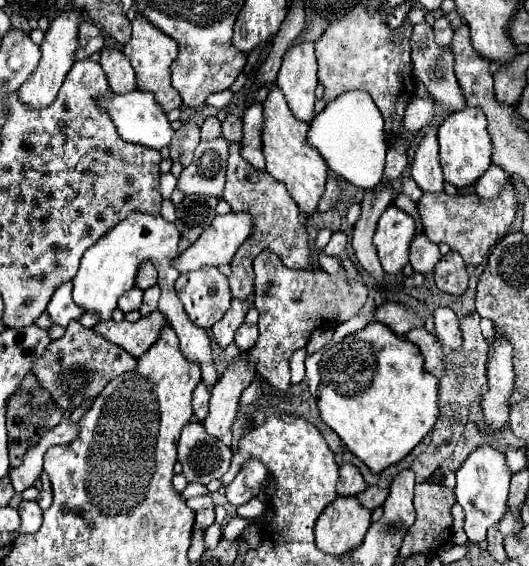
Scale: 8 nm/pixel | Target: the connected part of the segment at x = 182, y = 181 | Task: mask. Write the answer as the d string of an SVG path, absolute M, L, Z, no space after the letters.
M214 139L202 141L196 147L194 159L184 167L178 177L178 187L186 195L214 195L222 197L226 183L226 161L228 161L228 141Z

